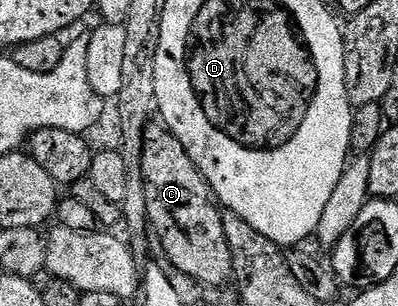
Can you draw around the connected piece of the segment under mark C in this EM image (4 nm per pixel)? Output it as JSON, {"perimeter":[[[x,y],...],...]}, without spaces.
{"perimeter":[[[151,121],[146,126],[146,132],[142,138],[142,176],[144,177],[144,185],[146,186],[146,200],[148,201],[148,209],[146,210],[146,218],[149,226],[158,234],[158,243],[162,246],[162,255],[168,261],[172,261],[172,265],[176,271],[186,273],[188,277],[192,277],[197,283],[203,283],[205,287],[221,288],[222,283],[231,282],[234,274],[234,262],[232,261],[232,253],[228,249],[228,237],[224,237],[224,225],[222,224],[223,212],[220,210],[219,204],[216,202],[211,189],[206,184],[206,178],[200,173],[200,169],[196,169],[196,165],[192,161],[192,157],[188,157],[188,153],[184,149],[184,145],[180,145],[180,141],[171,133],[166,124],[161,121]]]}

